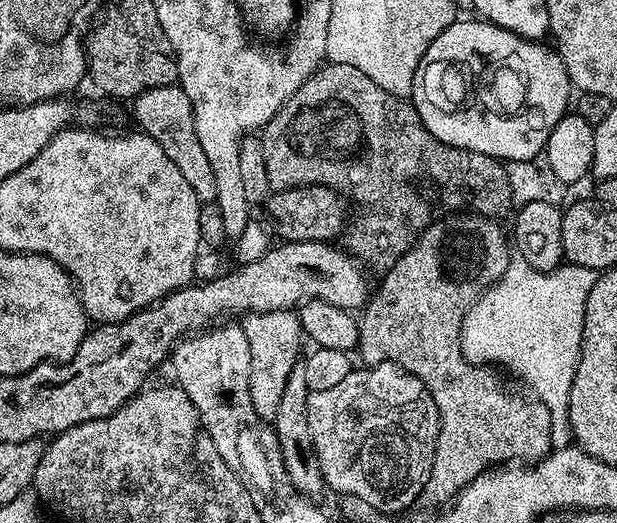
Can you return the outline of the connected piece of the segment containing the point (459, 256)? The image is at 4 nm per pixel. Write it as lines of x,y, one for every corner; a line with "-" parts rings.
448,213
436,219
382,276
383,284
379,292
370,296
361,311
357,355
364,359
362,362
367,365
395,363
401,369
413,372
427,386
439,410
439,432
433,465
421,496
422,502
427,502
424,503
427,505
450,504
453,497
482,471
500,465
515,465
520,461
532,465
546,458
553,450
551,410
530,394
518,395
510,391
491,372
494,370
490,366
468,363
459,344
465,313
488,287
492,287
503,276
507,268
509,239
503,236
499,225
494,219
470,213

